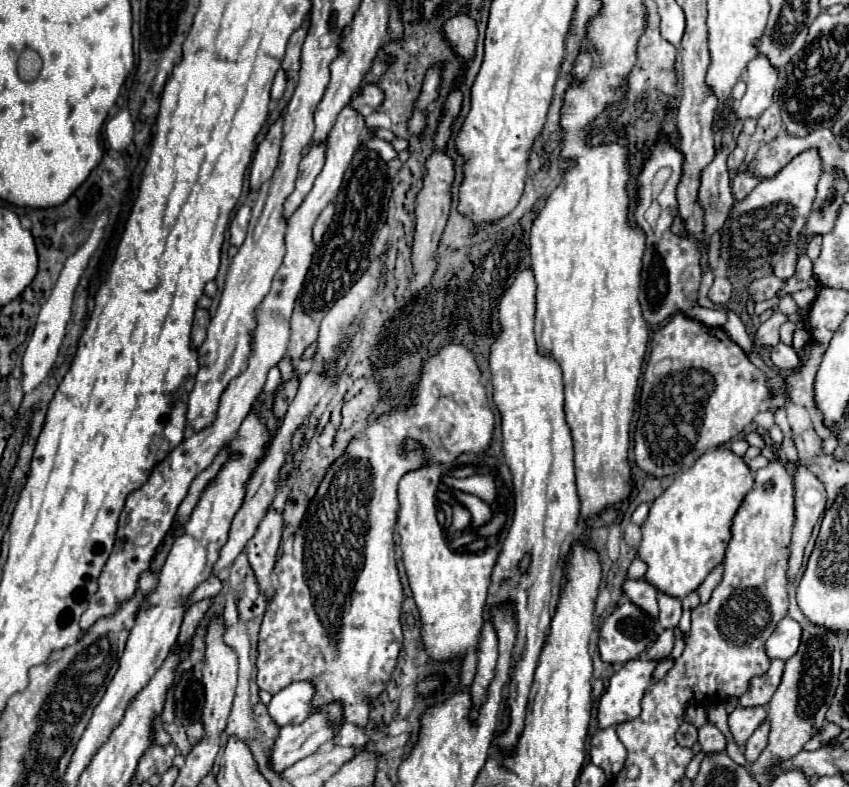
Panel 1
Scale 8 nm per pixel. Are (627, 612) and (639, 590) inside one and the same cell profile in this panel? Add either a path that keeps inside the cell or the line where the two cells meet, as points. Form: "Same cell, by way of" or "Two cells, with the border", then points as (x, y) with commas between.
Two cells, with the border (626, 599), (632, 600), (638, 607), (646, 611), (648, 615), (657, 619)

